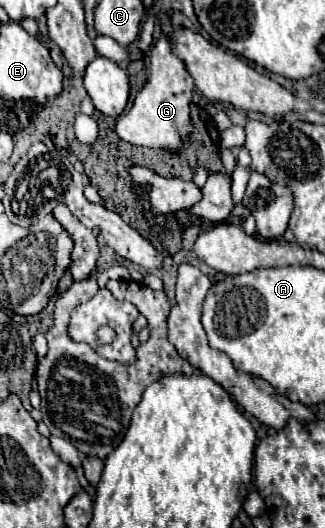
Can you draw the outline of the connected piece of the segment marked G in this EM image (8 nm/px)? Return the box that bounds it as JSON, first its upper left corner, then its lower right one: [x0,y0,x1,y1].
[115,37,195,153]

